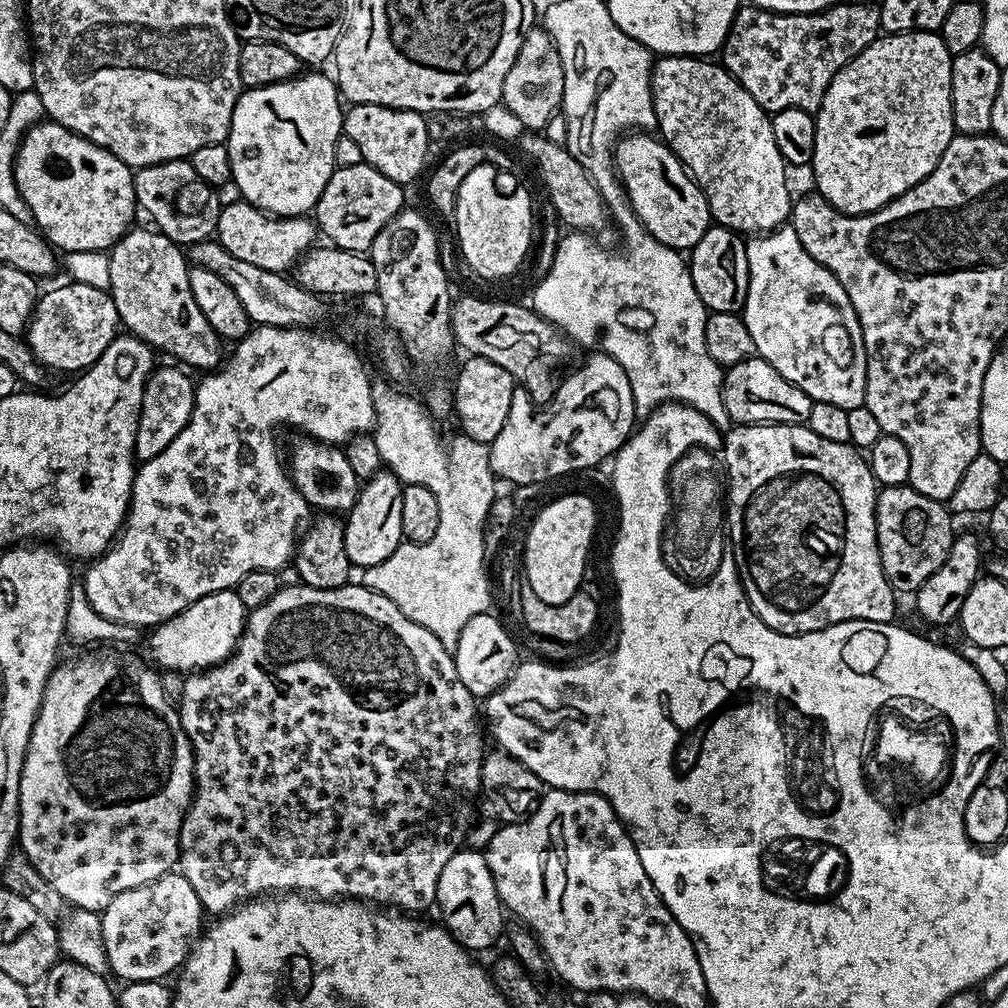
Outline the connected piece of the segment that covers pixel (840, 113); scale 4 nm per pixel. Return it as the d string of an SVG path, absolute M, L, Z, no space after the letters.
M897 32L881 35L866 50L862 50L842 70L838 70L835 80L826 90L820 109L814 113L816 118L816 137L814 138L814 158L810 165L812 176L816 179L815 191L820 192L838 211L847 216L864 216L867 212L877 212L892 200L902 196L906 190L922 182L942 158L946 146L950 146L954 135L952 127L952 55L946 50L939 32Z

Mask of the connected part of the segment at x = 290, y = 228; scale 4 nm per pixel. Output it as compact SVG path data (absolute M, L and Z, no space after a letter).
M241 202L221 207L214 236L234 254L234 258L254 262L254 266L262 266L262 270L287 273L313 247L312 239L318 236L318 228L304 216L273 216L250 203Z

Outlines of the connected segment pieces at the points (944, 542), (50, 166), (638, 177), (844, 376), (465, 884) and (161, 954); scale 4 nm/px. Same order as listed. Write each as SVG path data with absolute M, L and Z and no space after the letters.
M908 484L881 487L876 493L876 541L882 570L897 593L915 593L917 588L946 562L954 539L953 513L941 501L918 494Z
M55 122L35 124L24 135L24 139L20 141L20 148L16 151L14 178L20 197L33 212L35 227L52 248L64 254L86 250L103 252L111 249L112 245L133 227L135 220L132 219L135 218L136 212L138 216L133 169L105 148L99 148L94 142Z
M652 134L621 136L614 149L614 167L634 214L655 240L677 250L691 250L706 234L710 225L706 198L663 140Z
M790 226L756 234L747 241L749 286L742 315L750 338L754 338L755 355L761 356L782 378L798 386L814 402L834 402L843 408L863 408L866 394L866 346L858 314L842 290L842 282L826 270L798 242Z
M464 846L454 853L443 867L436 883L434 904L437 909L440 907L439 919L443 927L447 928L448 933L463 948L473 954L494 947L500 931L502 931L501 936L505 931L506 909L500 902L500 895L494 886L494 874L490 874L488 858L483 851L475 852L469 846Z
M173 870L144 887L123 891L115 896L101 913L109 971L115 973L123 983L165 979L164 976L172 971L175 973L188 959L192 945L201 935L204 924L202 918L204 911L198 902L197 892L185 876L177 871Z

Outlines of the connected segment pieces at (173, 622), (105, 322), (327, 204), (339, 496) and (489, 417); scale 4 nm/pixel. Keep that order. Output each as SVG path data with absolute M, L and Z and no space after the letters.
M227 588L206 594L174 618L155 625L148 636L148 652L153 660L151 663L160 670L169 668L172 672L180 672L179 674L191 674L211 668L213 664L221 664L226 657L231 656L244 633L246 619L244 600L238 593L239 591Z
M67 283L50 289L37 299L26 329L26 339L45 369L61 368L64 372L79 374L91 368L106 346L116 339L121 322L111 292L85 284Z
M363 163L358 166L337 168L332 173L330 182L326 182L326 190L318 198L314 209L314 220L319 231L329 236L327 238L335 247L344 251L367 253L371 249L374 238L405 207L405 189L395 184L386 174L374 170Z
M297 435L297 440L292 444L292 464L290 460L290 475L294 486L306 498L306 502L313 508L330 514L347 514L360 497L362 481L355 476L353 467L343 447L334 444L325 444L323 440L313 440L311 436Z
M468 356L465 361L456 376L456 384L454 383L454 416L455 419L460 419L459 431L463 435L491 445L492 440L498 438L498 434L502 434L502 426L506 426L506 414L510 414L510 402L512 395L518 391L518 384L512 381L515 380L513 373L498 366L498 362L490 362L490 358Z

